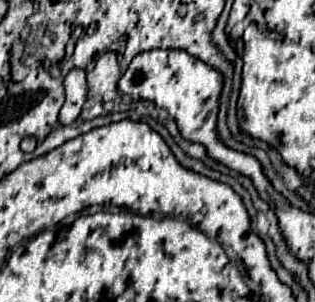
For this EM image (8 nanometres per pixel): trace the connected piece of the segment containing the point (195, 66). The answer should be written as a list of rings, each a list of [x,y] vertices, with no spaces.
[[[147,50],[133,58],[127,72],[121,78],[121,94],[129,94],[133,100],[153,100],[157,106],[165,108],[177,122],[181,136],[189,142],[201,142],[207,148],[209,158],[225,164],[231,170],[253,180],[259,196],[263,200],[275,198],[275,188],[261,170],[257,158],[237,152],[223,142],[219,142],[217,132],[217,114],[219,114],[219,96],[223,90],[223,74],[213,66],[193,58],[185,50]]]

